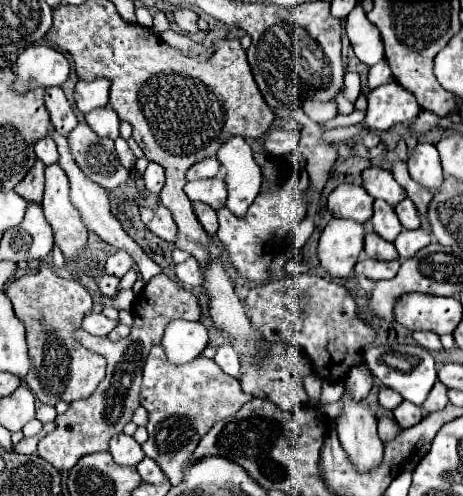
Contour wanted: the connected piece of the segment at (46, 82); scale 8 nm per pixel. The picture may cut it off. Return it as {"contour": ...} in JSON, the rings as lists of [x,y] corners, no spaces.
{"contour":[[[46,44],[28,46],[14,64],[14,90],[20,94],[32,88],[62,86],[68,78],[70,66],[62,52]]]}

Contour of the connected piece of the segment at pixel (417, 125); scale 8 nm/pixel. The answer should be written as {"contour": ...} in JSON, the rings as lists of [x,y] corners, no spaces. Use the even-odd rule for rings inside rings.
{"contour":[[[422,110],[420,112],[420,116],[412,122],[412,126],[410,126],[410,130],[414,132],[414,134],[426,134],[428,130],[432,130],[432,128],[436,128],[440,124],[440,116],[436,116],[436,114],[432,114],[432,112],[426,112],[426,110]]]}

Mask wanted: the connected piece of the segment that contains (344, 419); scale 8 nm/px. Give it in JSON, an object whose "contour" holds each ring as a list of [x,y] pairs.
{"contour":[[[346,398],[344,412],[336,424],[340,444],[356,470],[368,472],[380,466],[384,446],[376,432],[376,416],[364,402],[352,402]]]}

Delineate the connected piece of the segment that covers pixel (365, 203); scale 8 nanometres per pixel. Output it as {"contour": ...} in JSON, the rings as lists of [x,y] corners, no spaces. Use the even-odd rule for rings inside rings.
{"contour":[[[340,184],[328,196],[328,210],[336,218],[350,218],[360,224],[372,218],[372,204],[374,198],[362,186],[354,184]]]}

